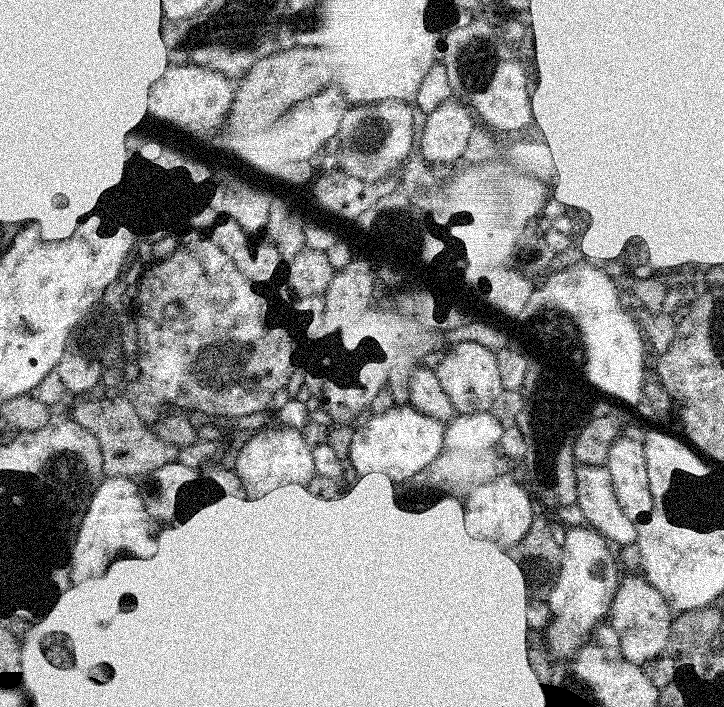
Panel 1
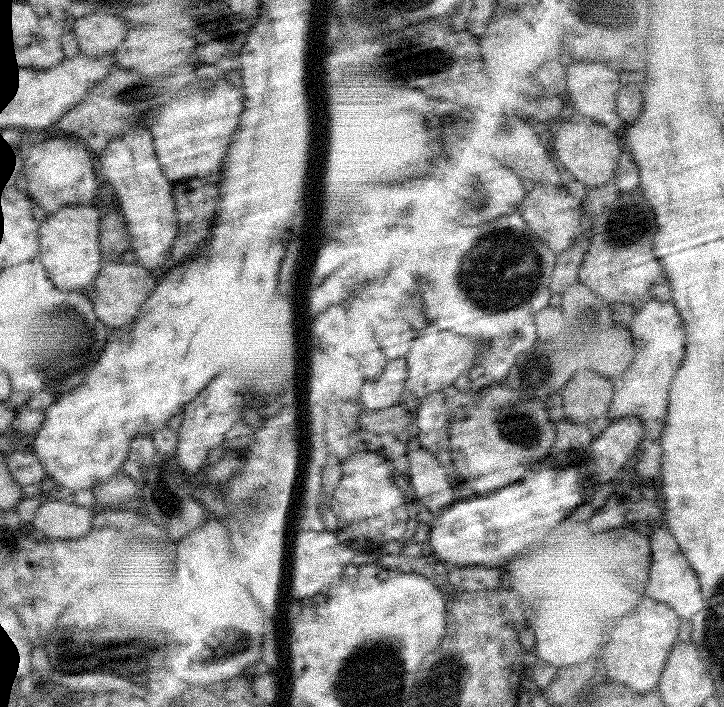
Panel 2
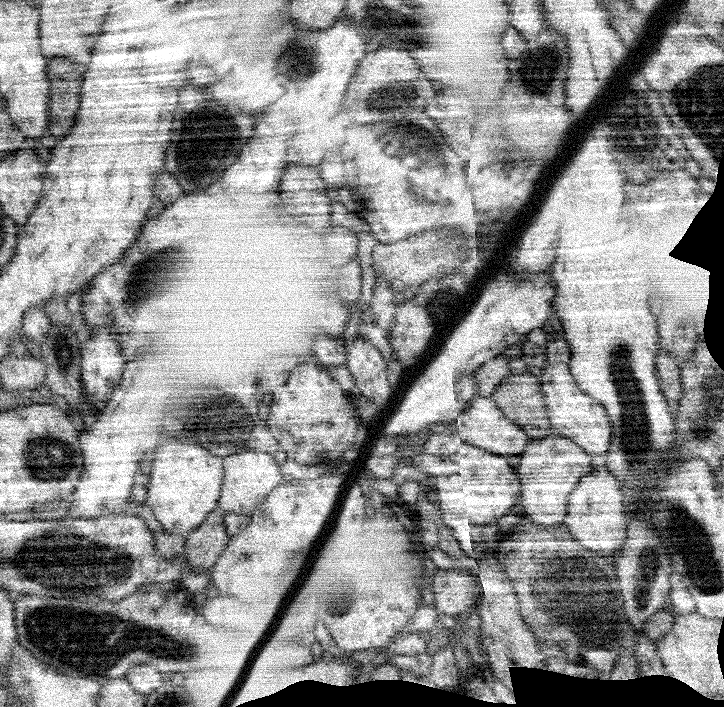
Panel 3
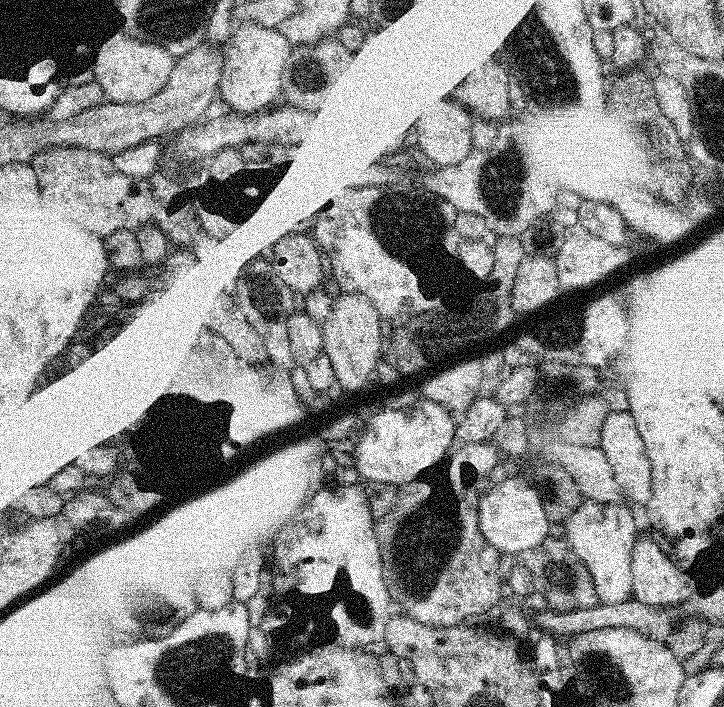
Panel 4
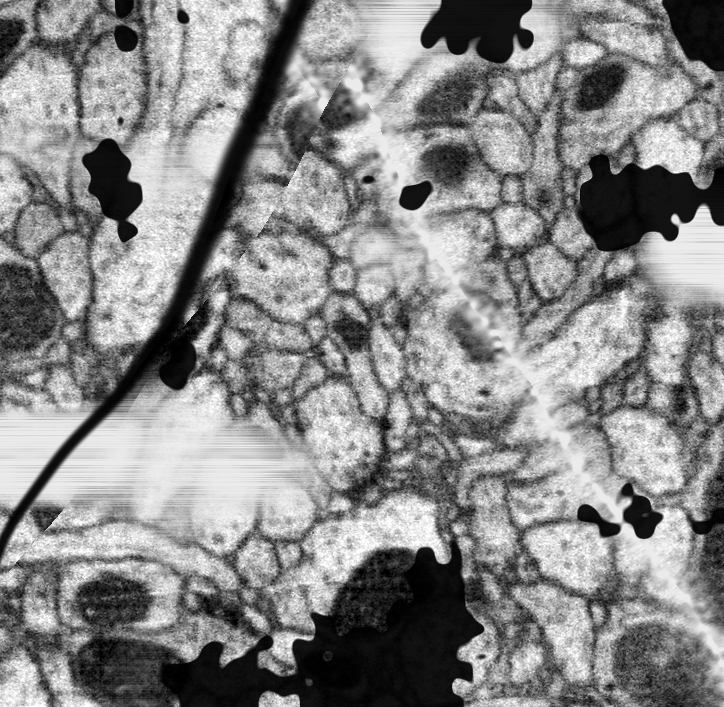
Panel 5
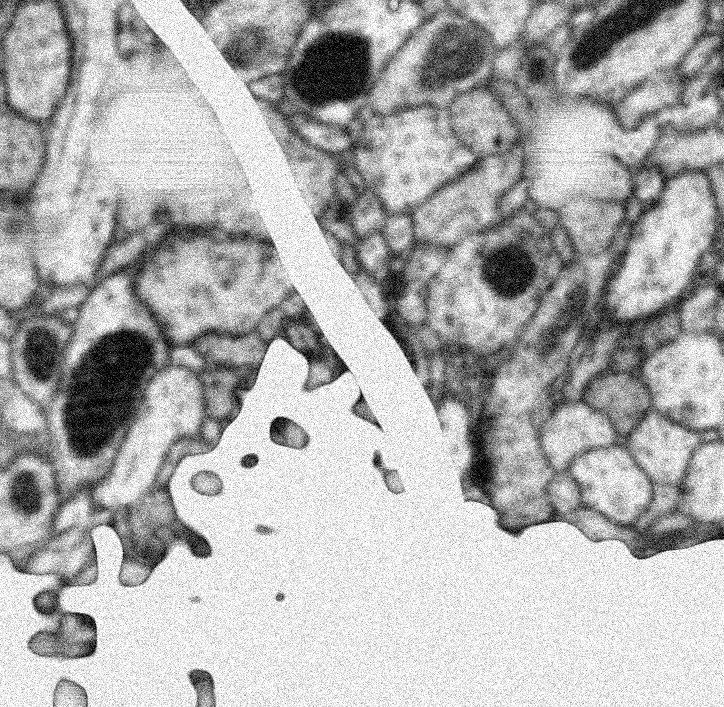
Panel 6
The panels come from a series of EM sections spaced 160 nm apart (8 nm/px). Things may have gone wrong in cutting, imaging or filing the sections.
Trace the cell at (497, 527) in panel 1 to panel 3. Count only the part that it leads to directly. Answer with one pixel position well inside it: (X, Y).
(484, 488)

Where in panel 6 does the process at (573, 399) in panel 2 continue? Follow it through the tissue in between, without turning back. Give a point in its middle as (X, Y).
(592, 222)

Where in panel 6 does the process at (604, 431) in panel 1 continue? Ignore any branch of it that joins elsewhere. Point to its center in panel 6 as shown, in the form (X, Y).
(624, 400)

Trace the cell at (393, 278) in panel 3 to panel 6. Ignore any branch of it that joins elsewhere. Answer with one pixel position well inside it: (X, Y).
(465, 206)

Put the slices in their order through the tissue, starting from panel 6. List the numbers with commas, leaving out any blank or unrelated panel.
6, 5, 3, 2, 4, 1

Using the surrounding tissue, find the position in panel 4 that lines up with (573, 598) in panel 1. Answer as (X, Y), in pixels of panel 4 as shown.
(596, 597)

